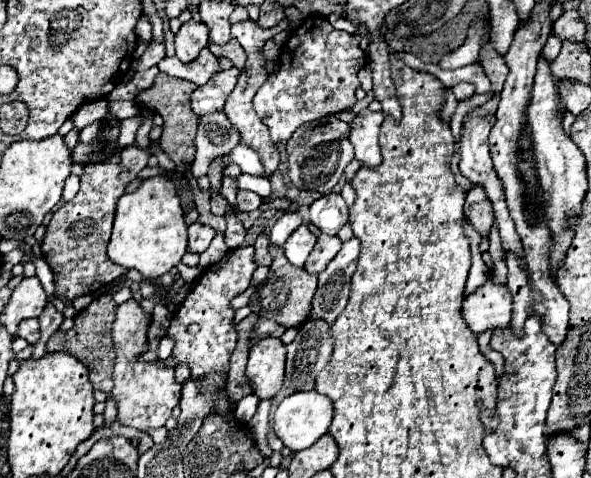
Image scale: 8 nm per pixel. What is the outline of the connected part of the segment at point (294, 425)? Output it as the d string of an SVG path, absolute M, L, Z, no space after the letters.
M306 391L306 393L294 393L290 397L286 397L276 413L274 413L274 433L278 435L278 439L290 449L290 451L302 451L308 449L310 445L314 445L324 433L328 433L328 427L332 423L334 417L334 407L332 401L326 395L320 395L318 391Z

